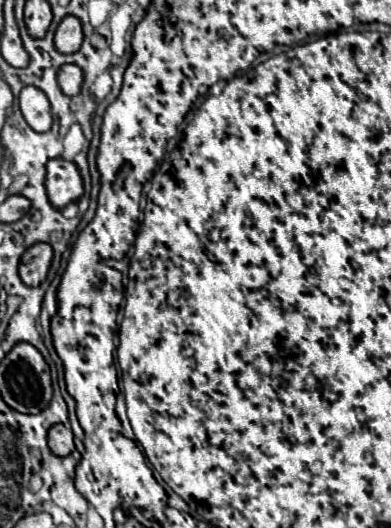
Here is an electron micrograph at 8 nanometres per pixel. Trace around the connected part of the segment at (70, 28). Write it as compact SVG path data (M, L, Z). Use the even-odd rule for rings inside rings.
M65 16L55 32L55 48L61 54L73 54L79 50L83 42L81 22L75 16Z

